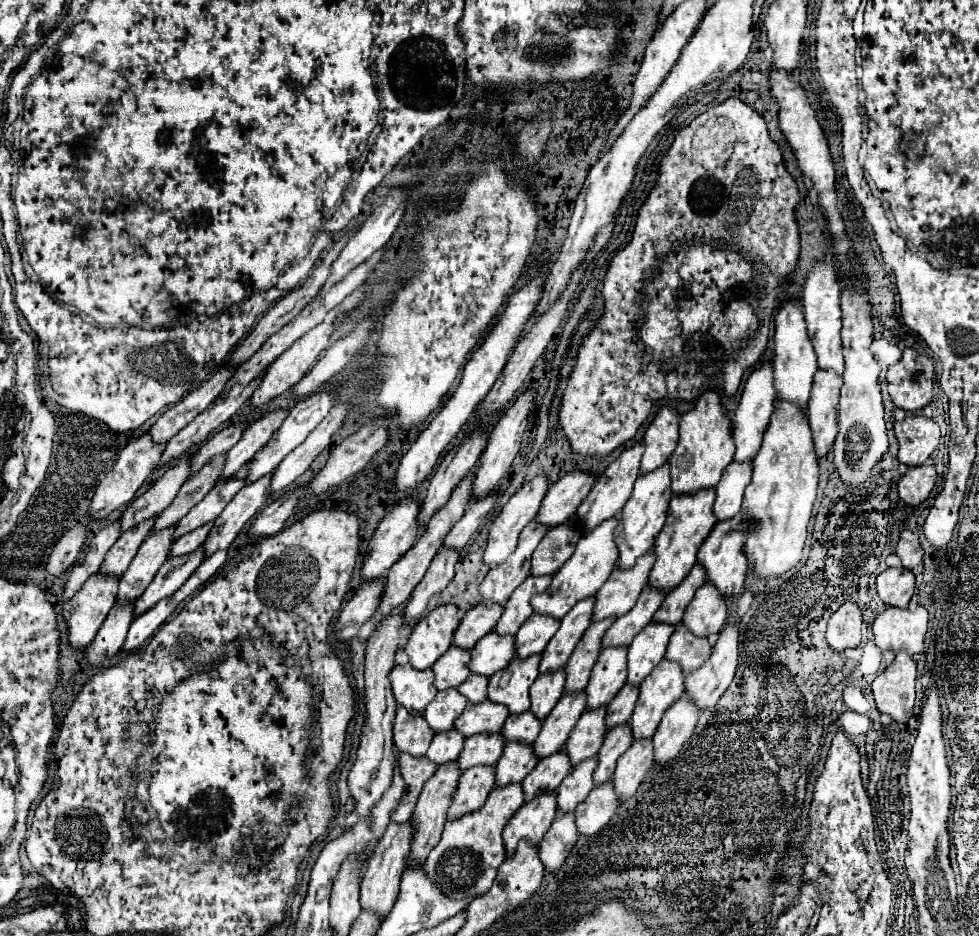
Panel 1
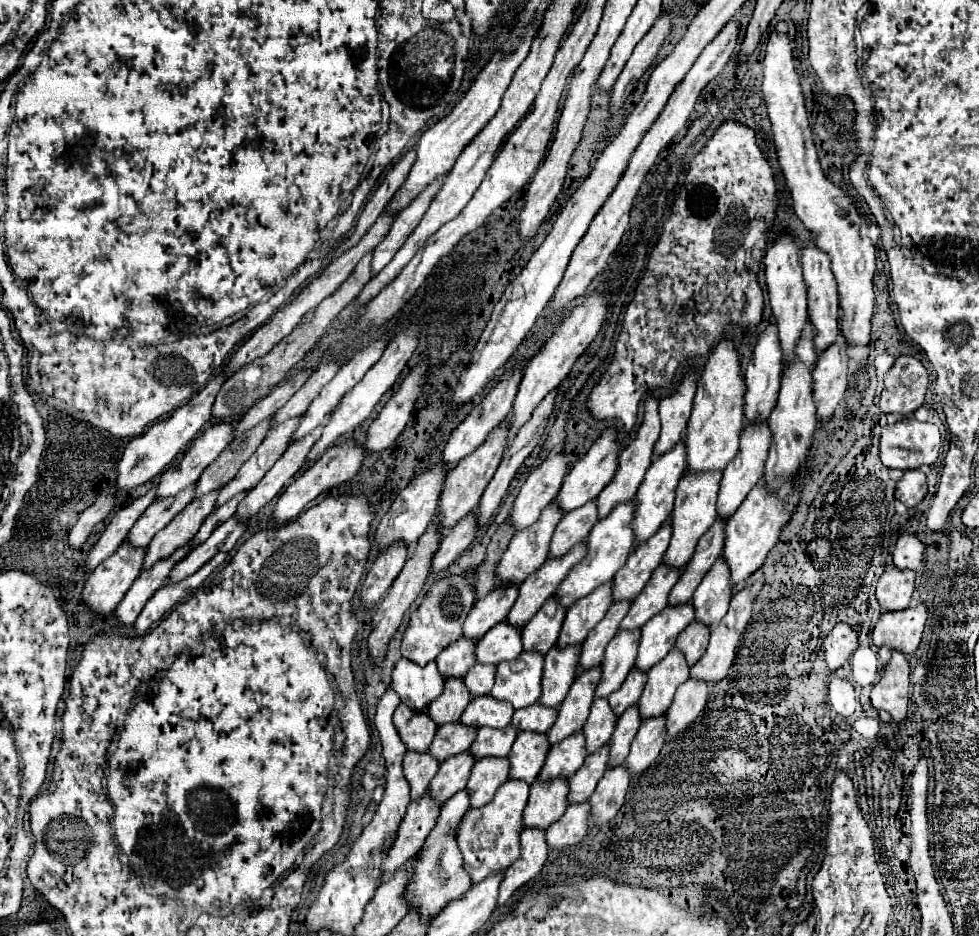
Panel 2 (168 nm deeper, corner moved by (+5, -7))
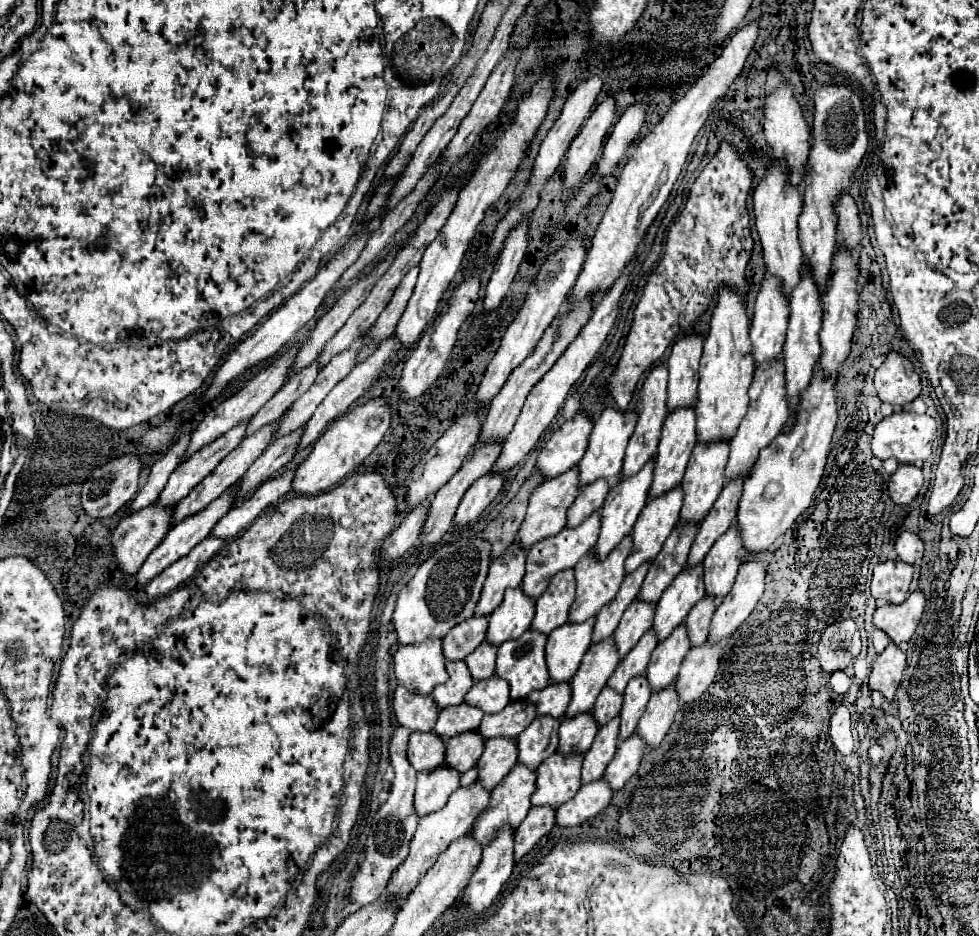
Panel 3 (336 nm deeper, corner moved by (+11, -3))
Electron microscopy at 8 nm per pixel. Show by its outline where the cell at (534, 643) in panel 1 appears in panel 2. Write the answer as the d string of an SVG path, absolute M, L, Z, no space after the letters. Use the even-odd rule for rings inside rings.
M548 599L546 605L534 615L534 619L530 619L526 627L522 627L524 651L540 651L542 655L546 655L556 645L564 615L564 607L560 607L558 603L554 605L554 601Z

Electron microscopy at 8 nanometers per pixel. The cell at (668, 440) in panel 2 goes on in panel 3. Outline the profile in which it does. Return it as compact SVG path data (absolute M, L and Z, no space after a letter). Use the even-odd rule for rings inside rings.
M686 335L680 337L670 353L668 369L668 409L674 411L678 407L688 407L696 399L698 387L698 363L702 357L702 335Z

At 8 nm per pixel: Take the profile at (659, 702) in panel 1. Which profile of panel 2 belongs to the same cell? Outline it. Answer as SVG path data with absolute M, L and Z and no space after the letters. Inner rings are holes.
M672 649L658 665L654 665L646 675L646 687L638 701L638 711L642 719L654 719L666 713L670 707L678 685L688 681L690 667L678 649Z

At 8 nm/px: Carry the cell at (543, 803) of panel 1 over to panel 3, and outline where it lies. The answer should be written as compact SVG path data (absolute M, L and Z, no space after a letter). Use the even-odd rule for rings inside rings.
M552 753L538 769L538 781L536 781L536 793L532 795L532 805L552 805L560 807L568 799L572 799L582 781L582 759L580 753L560 755Z

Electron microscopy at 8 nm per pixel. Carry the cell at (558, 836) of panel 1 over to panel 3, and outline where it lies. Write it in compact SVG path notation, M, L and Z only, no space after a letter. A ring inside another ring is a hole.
M604 777L598 781L586 783L580 787L580 791L576 793L574 799L566 801L564 805L560 805L556 809L556 823L560 827L580 825L580 823L588 821L590 817L598 815L602 809L606 809L610 805L612 797L614 797L614 791Z

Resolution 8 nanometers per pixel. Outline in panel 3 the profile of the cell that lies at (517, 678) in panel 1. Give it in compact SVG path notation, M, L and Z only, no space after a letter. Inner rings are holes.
M528 629L518 639L510 639L508 643L502 643L498 647L496 675L500 675L502 679L506 679L510 683L512 701L526 699L528 693L532 693L534 689L542 689L550 683L550 675L548 675L548 667L546 667L546 655L544 655L546 641L548 641L546 633Z

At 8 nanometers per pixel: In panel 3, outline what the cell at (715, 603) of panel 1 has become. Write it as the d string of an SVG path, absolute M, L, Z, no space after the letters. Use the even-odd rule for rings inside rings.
M732 525L704 557L704 583L708 595L712 595L714 599L722 599L724 595L728 595L736 581L744 553L746 551L740 529Z

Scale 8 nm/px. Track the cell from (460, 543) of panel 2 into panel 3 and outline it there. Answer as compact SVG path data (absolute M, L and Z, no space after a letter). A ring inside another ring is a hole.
M486 473L484 477L476 479L470 489L466 491L462 503L458 505L458 511L456 511L456 517L454 521L458 525L468 525L468 523L474 523L478 521L478 517L482 515L482 511L494 501L494 497L500 493L502 489L502 483L504 483L504 473Z

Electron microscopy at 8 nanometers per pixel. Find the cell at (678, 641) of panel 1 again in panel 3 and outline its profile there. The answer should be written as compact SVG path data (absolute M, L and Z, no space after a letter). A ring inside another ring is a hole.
M706 595L704 599L700 599L688 613L686 617L686 627L688 627L688 637L692 641L692 645L700 645L708 639L708 631L710 631L710 621L712 615L716 611L716 599L712 599L710 595Z

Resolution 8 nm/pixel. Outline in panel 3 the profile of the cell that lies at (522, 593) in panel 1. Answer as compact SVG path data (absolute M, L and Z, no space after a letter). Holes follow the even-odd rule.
M594 511L594 515L590 515L578 527L572 527L572 529L564 527L558 535L552 535L548 539L542 539L540 543L536 543L528 551L528 557L526 557L526 575L524 575L524 581L522 581L524 593L538 599L548 589L552 575L564 571L564 569L572 569L580 561L580 557L596 545L598 533L600 533L600 511Z

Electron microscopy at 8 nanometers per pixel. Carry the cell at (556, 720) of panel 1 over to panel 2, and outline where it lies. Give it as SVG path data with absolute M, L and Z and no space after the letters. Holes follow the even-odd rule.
M598 667L584 671L582 675L578 675L566 695L566 699L562 701L562 705L558 707L558 719L556 723L546 731L548 743L560 743L562 739L574 735L576 731L582 731L584 727L584 719L590 711L590 705L594 701L594 687L598 685Z

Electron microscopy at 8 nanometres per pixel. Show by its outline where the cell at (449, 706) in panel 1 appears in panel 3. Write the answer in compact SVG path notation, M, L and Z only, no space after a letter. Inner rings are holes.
M462 659L446 663L446 669L448 669L450 679L446 683L436 685L434 691L432 691L432 697L436 699L438 707L448 707L448 705L462 703L464 695L474 685L470 669L468 669L468 665Z

